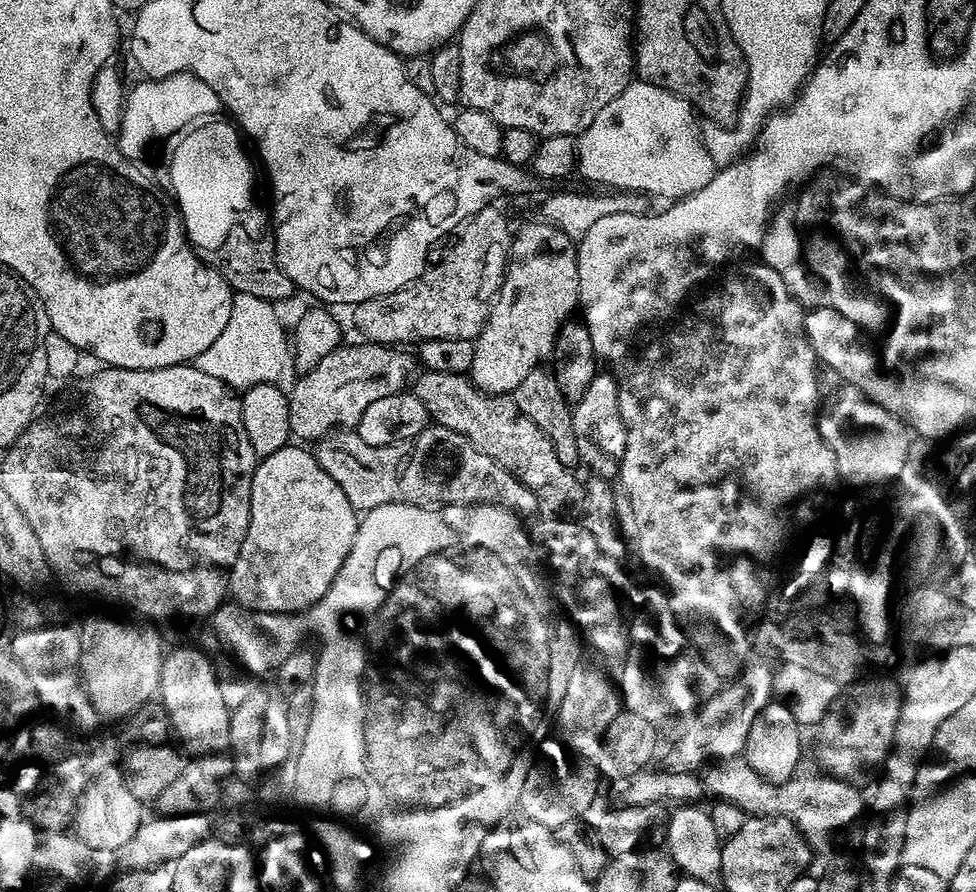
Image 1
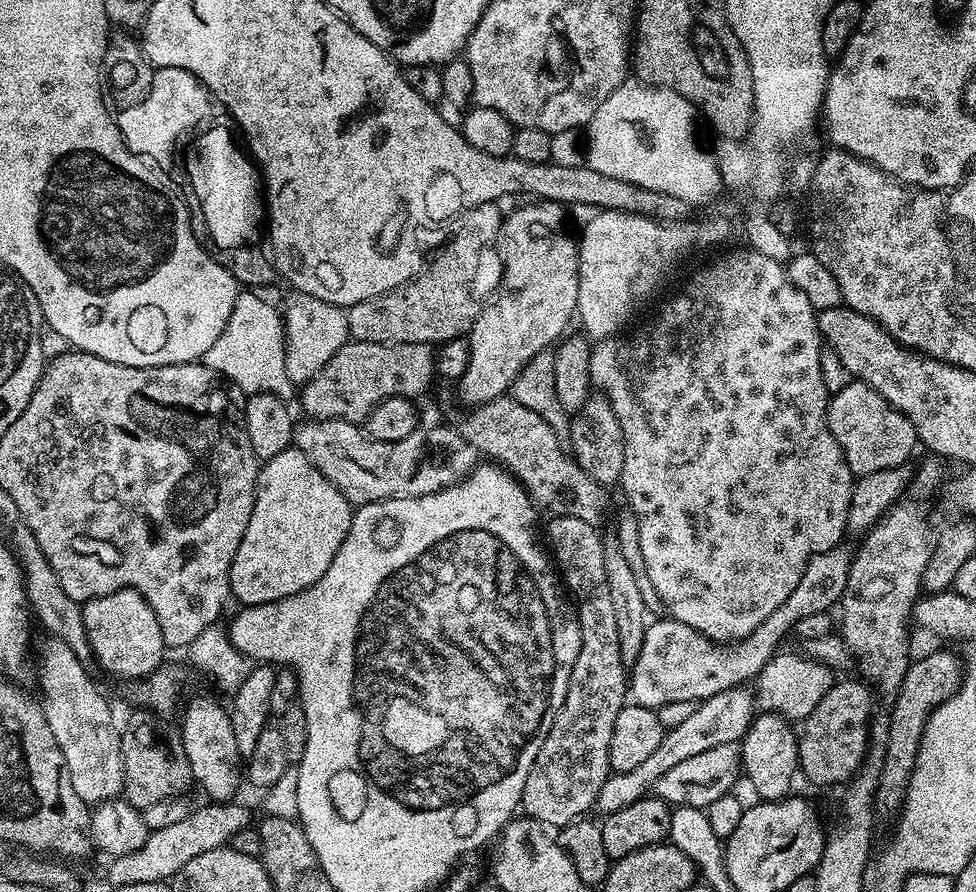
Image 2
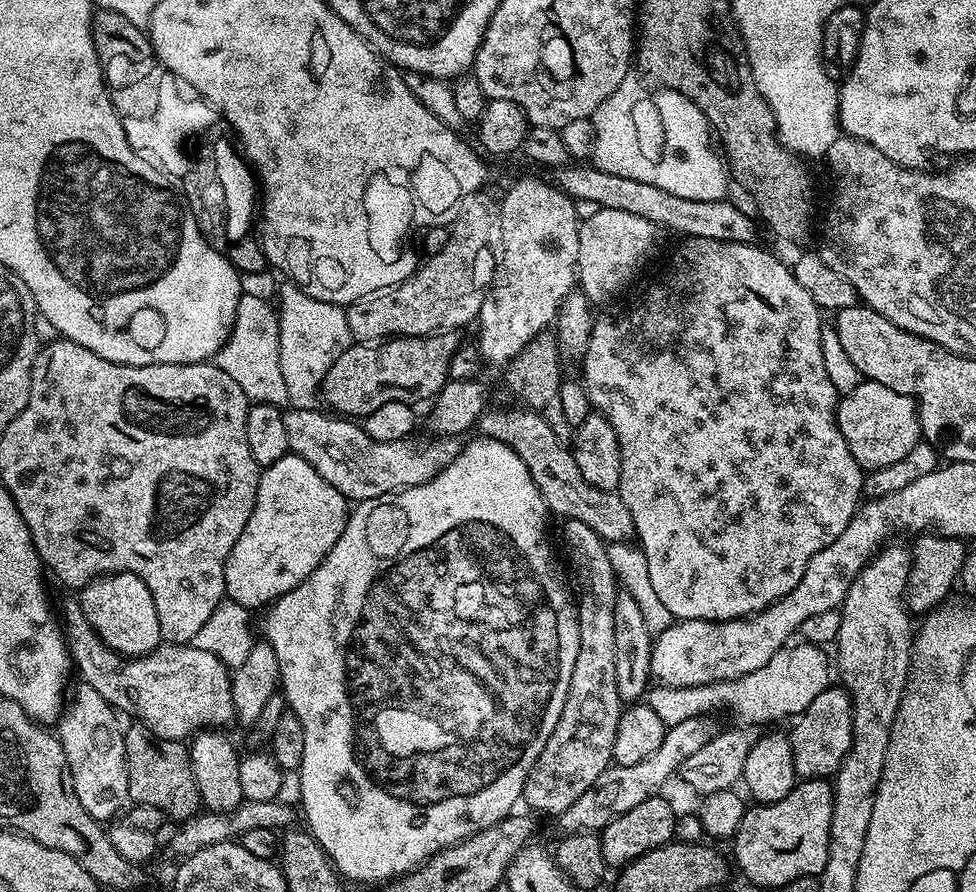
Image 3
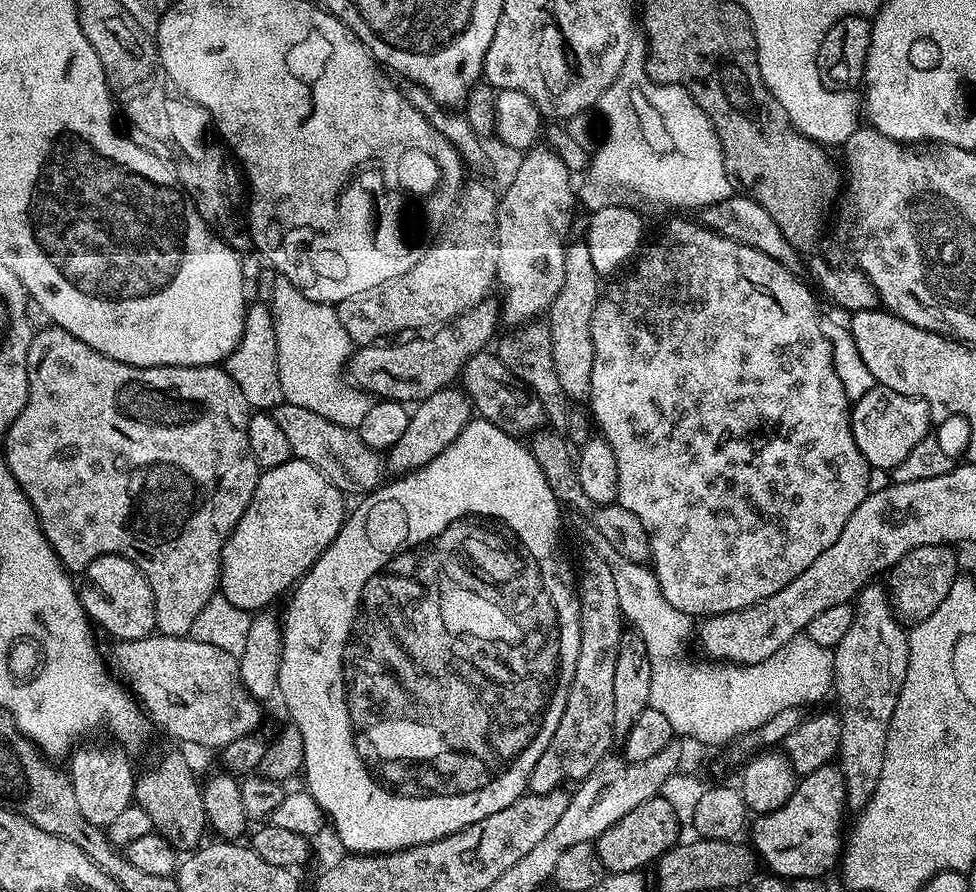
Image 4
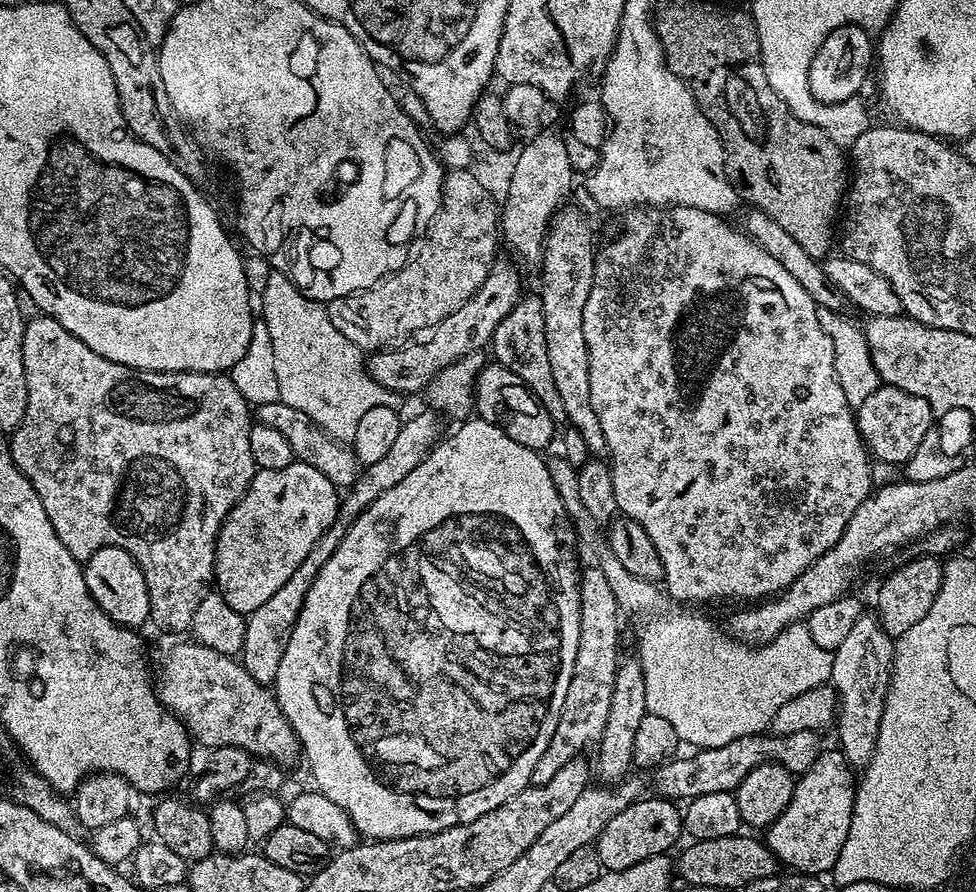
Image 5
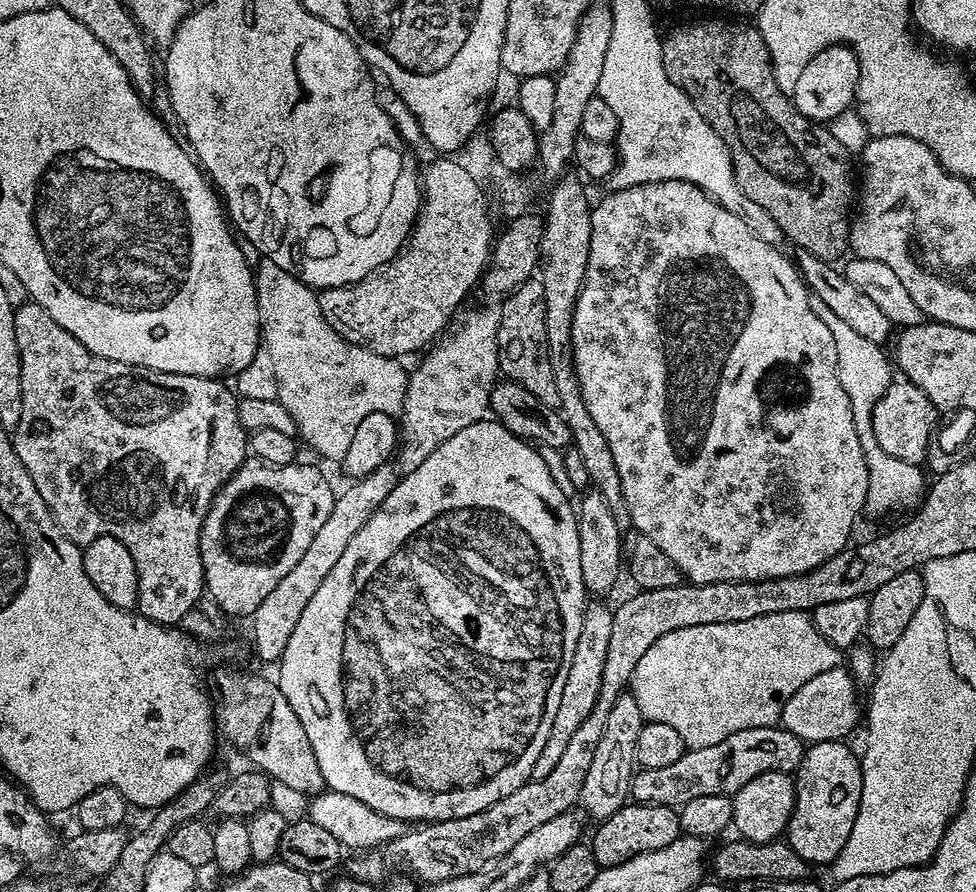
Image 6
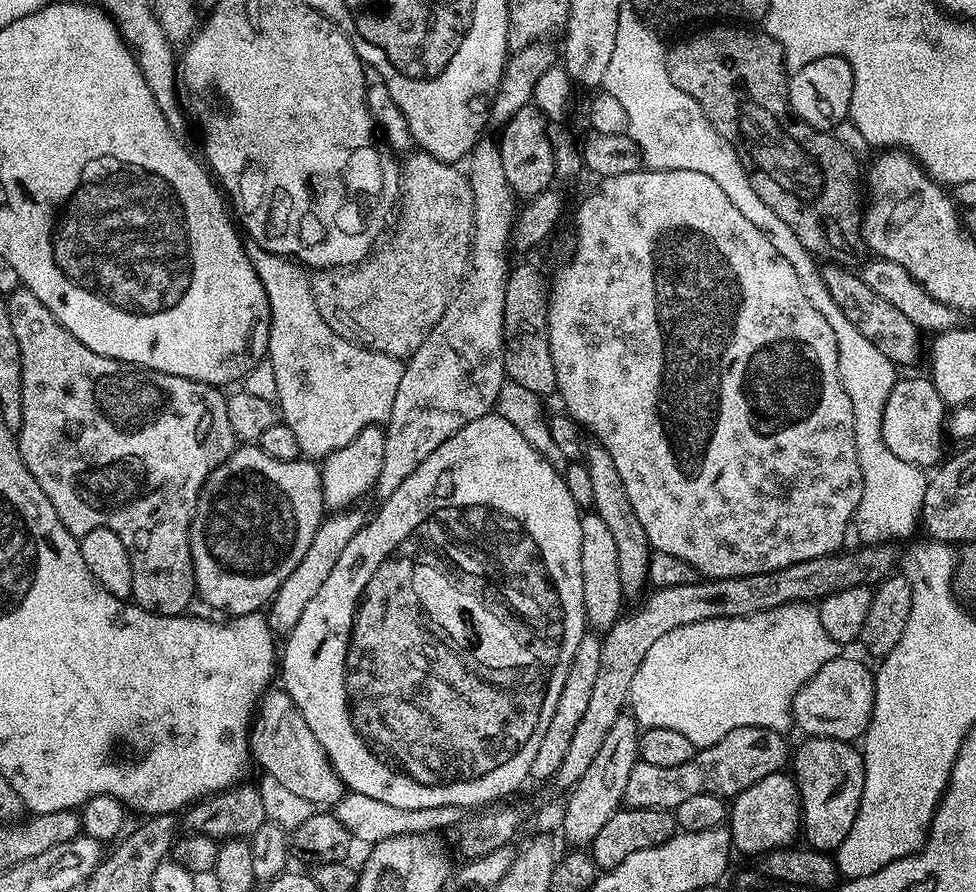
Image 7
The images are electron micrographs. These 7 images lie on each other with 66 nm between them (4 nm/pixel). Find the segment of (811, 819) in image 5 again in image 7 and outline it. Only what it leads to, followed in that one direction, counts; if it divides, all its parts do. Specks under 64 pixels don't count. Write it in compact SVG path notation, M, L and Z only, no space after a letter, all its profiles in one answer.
M809 736L801 741L800 749L795 749L791 757L790 768L800 791L802 836L808 839L807 847L832 854L854 826L864 785L864 758L861 749L846 740Z

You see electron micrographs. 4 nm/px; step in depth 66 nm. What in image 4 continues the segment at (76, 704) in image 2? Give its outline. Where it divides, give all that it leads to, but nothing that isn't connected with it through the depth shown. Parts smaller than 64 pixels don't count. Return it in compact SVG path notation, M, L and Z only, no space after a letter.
M120 746L116 748L83 748L77 747L71 753L72 768L70 767L70 779L74 786L74 799L78 802L78 810L86 817L86 822L107 830L114 818L119 818L122 810L126 810L134 802L136 795L137 773L132 772L132 764L124 754L125 749Z

